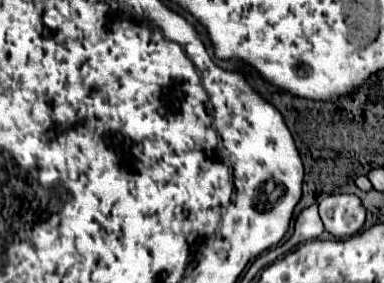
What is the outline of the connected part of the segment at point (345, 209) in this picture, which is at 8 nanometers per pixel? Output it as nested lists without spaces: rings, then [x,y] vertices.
[[[335,194],[319,202],[319,214],[325,230],[335,238],[349,238],[365,224],[365,208],[353,194]]]

